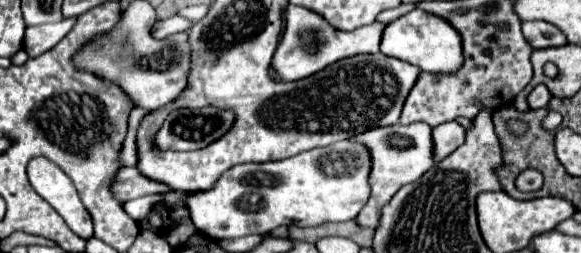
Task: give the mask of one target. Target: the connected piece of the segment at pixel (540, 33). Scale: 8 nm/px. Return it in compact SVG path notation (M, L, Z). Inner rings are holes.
M523 22L523 36L529 40L533 48L549 48L549 46L561 46L565 44L565 36L557 30L557 26L549 22Z

